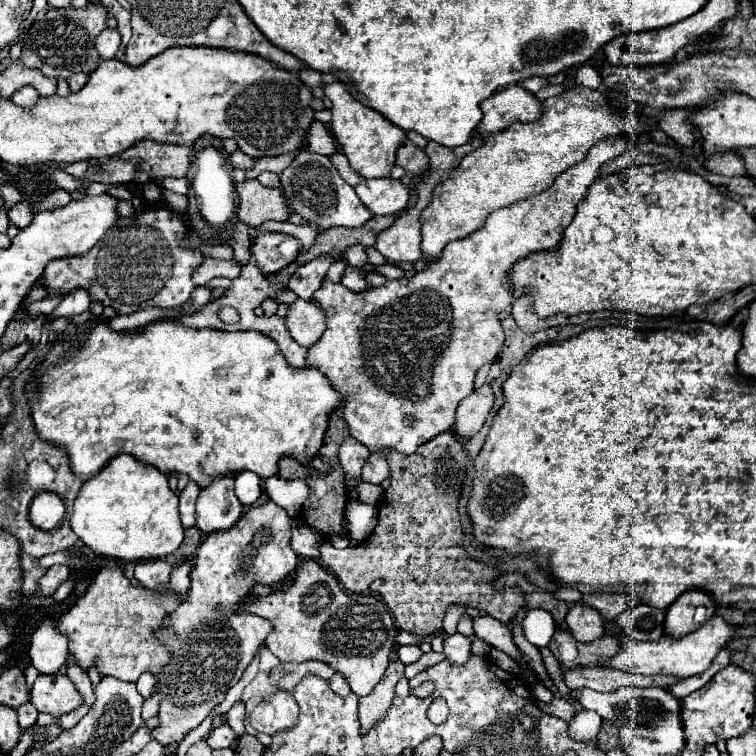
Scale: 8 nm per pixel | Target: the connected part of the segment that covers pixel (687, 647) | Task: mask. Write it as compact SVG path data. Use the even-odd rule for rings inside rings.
M713 615L711 619L707 619L697 631L685 635L683 639L671 639L671 637L661 637L659 641L653 643L645 643L645 641L627 641L619 645L617 655L613 655L611 659L605 659L603 665L609 669L617 669L617 671L629 671L635 675L673 675L677 679L687 679L693 677L697 673L703 673L709 665L711 659L719 653L719 649L723 649L729 639L733 639L733 631L739 627L733 627L729 623L725 623L725 619Z

